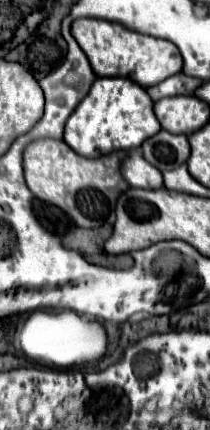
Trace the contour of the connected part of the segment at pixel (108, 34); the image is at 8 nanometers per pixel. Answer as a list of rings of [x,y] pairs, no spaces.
[[[76,19],[72,23],[72,35],[98,77],[126,77],[142,87],[152,87],[182,71],[182,55],[174,43],[130,31],[118,23],[102,19]]]

